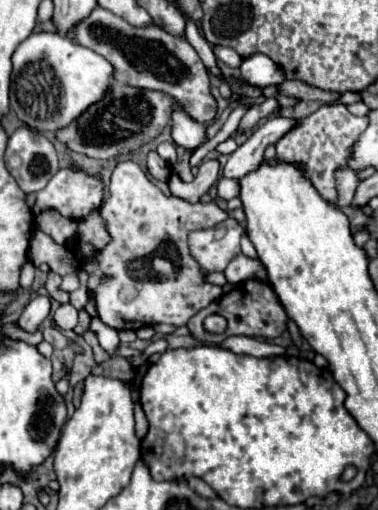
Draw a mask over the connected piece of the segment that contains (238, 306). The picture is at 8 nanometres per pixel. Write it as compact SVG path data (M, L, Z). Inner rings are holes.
M250 278L246 282L236 284L230 292L222 294L220 300L212 302L208 308L202 308L200 312L196 312L196 316L192 316L192 320L186 324L192 338L196 338L202 344L220 344L222 340L230 338L230 336L250 336L250 338L276 338L286 330L288 324L288 314L284 310L284 306L280 304L280 298L276 296L274 288L270 282L266 280L258 280L258 278ZM210 314L220 314L228 320L228 330L224 334L210 334L202 328L202 320Z

